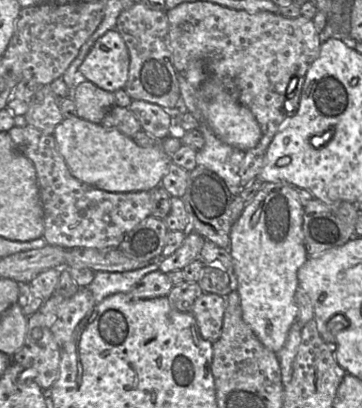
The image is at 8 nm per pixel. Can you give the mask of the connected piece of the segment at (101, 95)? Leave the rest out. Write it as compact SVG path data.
M90 81L75 86L70 97L76 105L76 116L95 124L101 124L115 105L114 93L103 90Z

